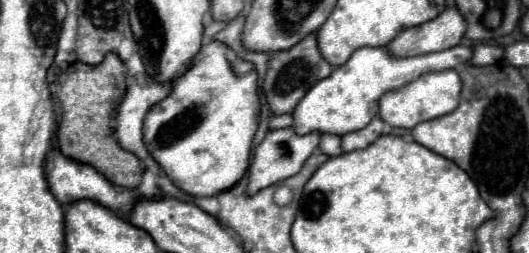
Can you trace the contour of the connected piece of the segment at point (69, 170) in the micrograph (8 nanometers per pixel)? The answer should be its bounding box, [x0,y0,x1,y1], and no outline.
[44,150,136,212]

